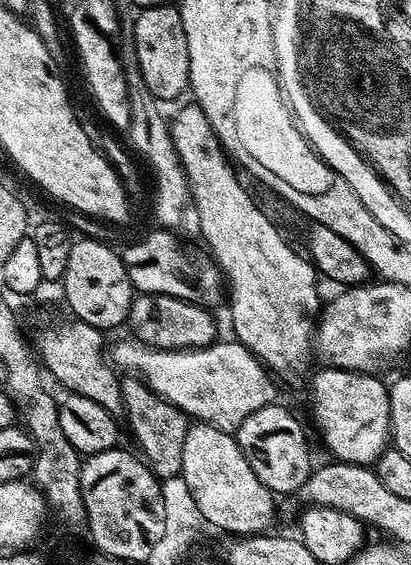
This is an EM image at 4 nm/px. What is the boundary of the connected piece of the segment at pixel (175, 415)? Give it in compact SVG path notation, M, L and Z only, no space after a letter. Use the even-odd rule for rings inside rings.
M137 376L123 377L121 384L124 419L126 418L135 440L138 441L136 450L142 461L159 480L181 475L188 415L168 400L161 398L151 386L146 385Z

